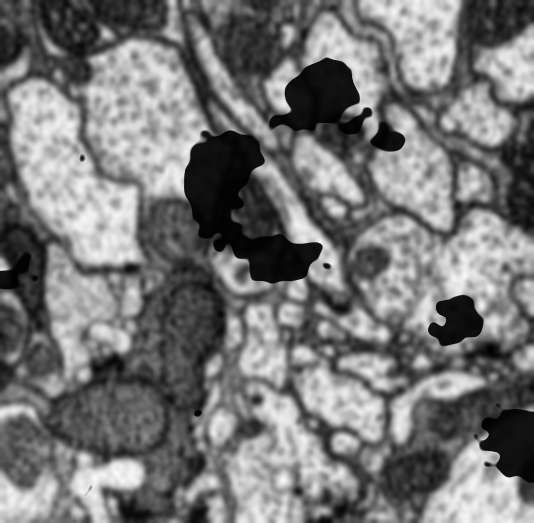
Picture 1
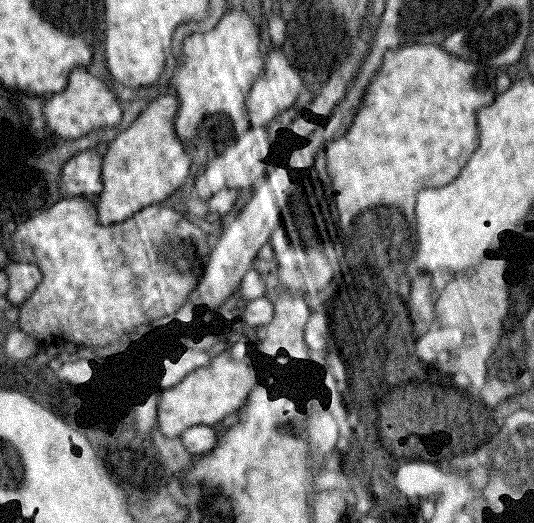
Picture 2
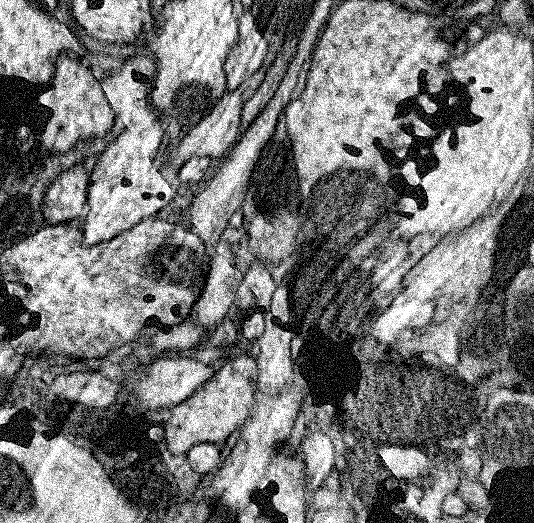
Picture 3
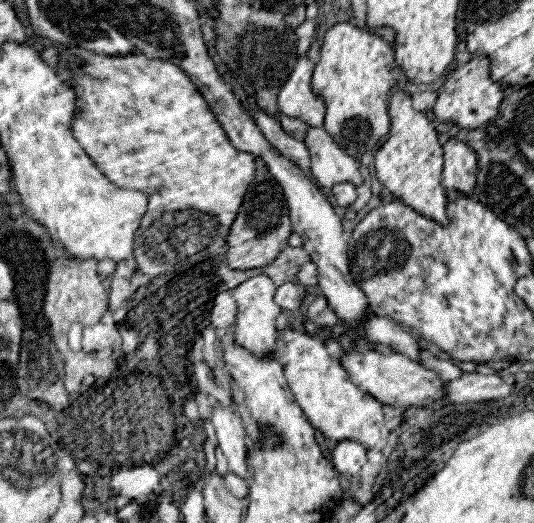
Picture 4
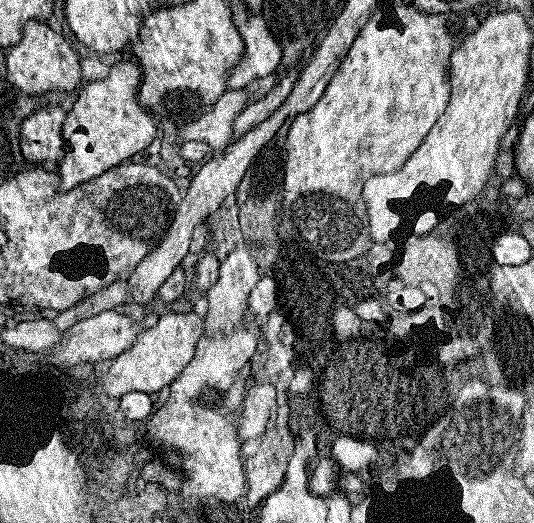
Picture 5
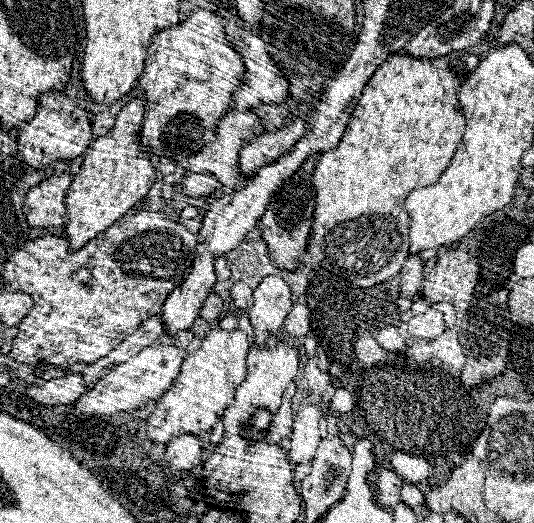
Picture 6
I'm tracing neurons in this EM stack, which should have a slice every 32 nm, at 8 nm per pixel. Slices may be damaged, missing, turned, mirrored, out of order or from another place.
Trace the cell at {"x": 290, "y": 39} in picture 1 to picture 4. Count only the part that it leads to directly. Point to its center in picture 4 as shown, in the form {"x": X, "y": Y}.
{"x": 303, "y": 34}

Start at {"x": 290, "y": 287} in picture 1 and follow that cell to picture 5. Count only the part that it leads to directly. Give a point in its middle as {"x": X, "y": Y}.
{"x": 200, "y": 240}

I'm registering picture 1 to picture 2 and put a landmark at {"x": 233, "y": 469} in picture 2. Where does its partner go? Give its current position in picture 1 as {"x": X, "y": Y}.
{"x": 310, "y": 472}

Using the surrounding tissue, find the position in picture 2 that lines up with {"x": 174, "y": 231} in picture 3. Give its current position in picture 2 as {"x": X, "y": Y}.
{"x": 179, "y": 220}

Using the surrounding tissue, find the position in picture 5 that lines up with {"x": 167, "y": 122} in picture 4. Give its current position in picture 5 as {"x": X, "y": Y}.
{"x": 380, "y": 69}

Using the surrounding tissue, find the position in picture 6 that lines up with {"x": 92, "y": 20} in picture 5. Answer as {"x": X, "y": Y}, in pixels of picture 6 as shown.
{"x": 105, "y": 71}

